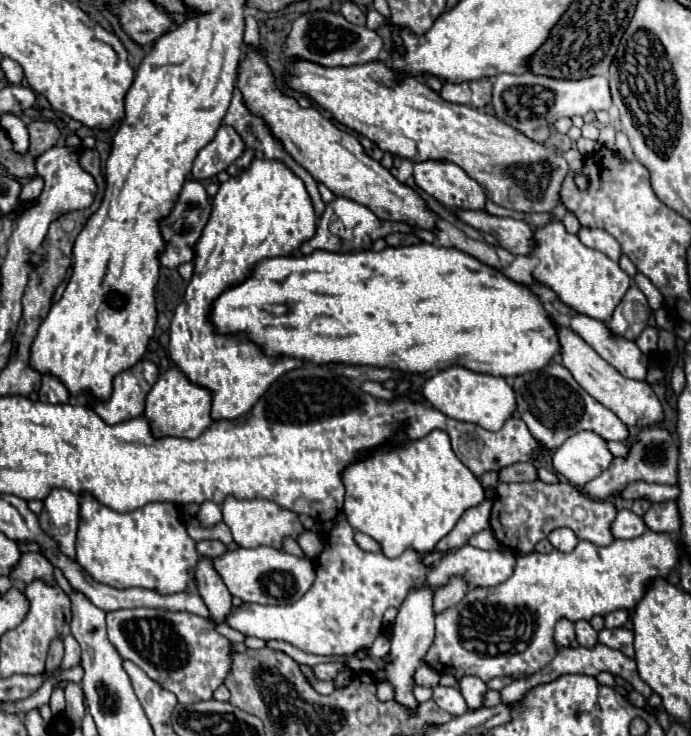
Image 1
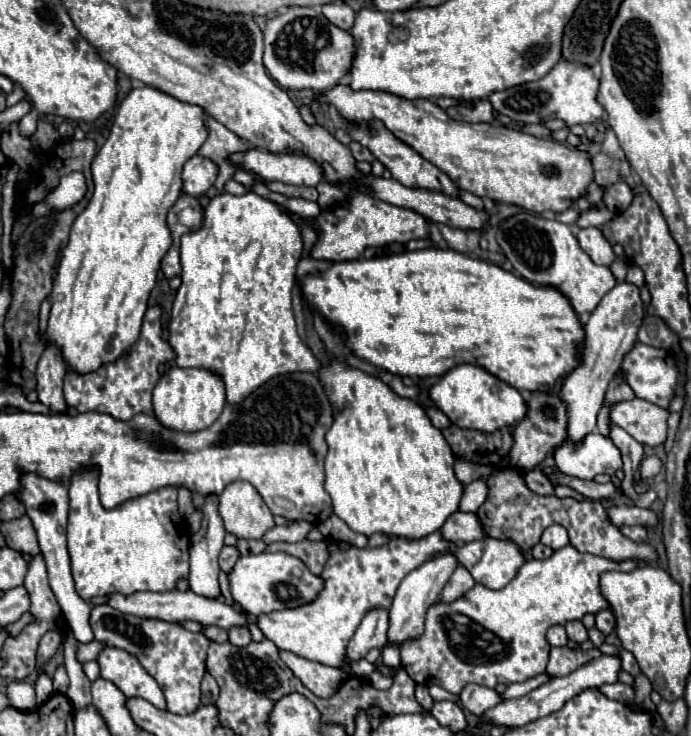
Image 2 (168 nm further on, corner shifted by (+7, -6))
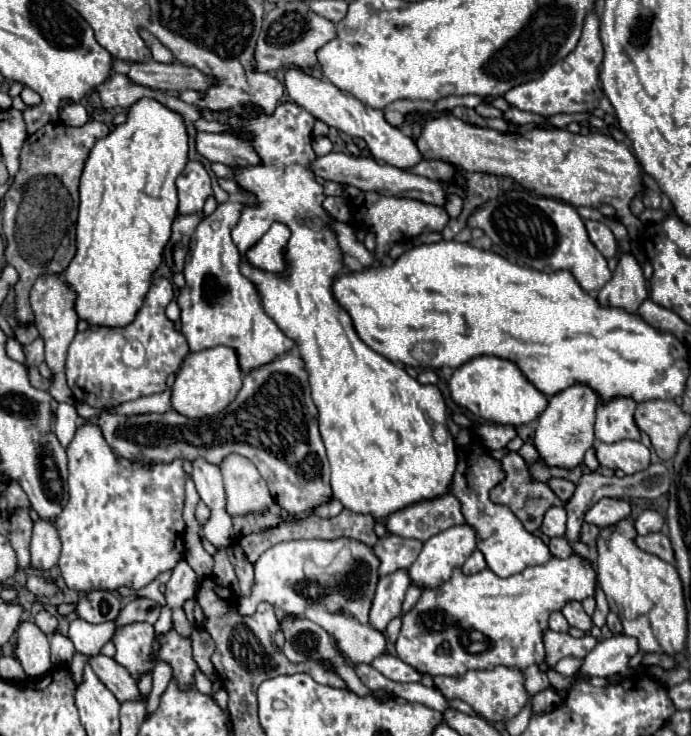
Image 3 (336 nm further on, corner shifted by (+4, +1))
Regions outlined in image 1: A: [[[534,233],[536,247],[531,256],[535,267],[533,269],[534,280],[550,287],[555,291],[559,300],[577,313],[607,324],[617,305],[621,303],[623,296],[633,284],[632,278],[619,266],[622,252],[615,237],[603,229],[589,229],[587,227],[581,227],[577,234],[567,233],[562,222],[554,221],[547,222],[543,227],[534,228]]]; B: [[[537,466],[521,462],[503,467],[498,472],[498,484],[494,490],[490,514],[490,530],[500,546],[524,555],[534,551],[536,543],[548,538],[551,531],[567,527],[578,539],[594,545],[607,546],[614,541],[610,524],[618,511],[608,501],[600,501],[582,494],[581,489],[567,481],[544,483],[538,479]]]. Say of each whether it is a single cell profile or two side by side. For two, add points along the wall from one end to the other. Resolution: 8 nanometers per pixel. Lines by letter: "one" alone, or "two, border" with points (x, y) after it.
A: two, border (576, 234), (585, 245), (604, 252), (618, 262)
B: two, border (537, 479), (517, 481), (498, 482)

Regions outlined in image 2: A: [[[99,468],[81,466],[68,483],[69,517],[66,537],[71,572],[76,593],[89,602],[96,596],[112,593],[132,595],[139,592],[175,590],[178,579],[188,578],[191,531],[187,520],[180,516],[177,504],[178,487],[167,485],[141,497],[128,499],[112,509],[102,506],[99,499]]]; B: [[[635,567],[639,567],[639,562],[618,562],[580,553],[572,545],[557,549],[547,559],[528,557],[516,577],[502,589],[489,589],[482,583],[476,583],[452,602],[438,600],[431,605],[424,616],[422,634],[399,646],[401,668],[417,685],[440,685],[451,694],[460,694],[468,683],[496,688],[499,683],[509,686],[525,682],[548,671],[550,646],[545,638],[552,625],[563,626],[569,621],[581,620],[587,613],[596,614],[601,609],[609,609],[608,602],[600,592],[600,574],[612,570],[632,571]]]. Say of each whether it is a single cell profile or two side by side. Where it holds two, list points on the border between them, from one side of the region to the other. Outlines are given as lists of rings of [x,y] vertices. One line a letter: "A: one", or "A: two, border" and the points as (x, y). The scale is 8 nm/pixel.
A: one
B: one

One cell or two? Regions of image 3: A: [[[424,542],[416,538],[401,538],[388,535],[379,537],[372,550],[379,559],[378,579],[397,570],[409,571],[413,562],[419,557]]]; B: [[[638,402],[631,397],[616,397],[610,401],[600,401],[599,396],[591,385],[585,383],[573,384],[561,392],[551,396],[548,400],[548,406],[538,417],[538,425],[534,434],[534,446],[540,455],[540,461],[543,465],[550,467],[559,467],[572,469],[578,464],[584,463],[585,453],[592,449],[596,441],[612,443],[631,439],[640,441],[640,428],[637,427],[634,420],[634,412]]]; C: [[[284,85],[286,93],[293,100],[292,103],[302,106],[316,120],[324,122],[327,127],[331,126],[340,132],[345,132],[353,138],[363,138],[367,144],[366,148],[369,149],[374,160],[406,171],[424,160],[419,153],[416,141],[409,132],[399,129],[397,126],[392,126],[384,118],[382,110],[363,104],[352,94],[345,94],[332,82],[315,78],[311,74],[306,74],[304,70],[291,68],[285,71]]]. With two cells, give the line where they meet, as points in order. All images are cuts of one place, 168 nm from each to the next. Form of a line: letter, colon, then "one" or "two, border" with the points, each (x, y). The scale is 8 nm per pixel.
A: one
B: two, border (599, 400), (596, 406), (593, 425), (596, 440)
C: one

